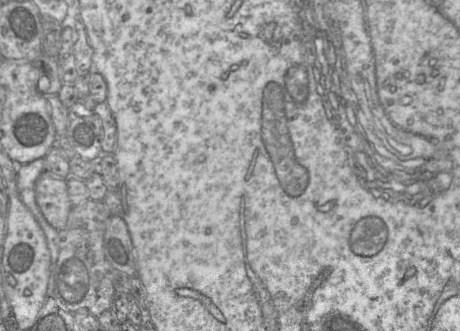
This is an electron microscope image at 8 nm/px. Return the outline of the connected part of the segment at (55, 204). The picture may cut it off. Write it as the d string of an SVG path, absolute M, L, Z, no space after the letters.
M44 170L35 182L35 201L53 228L61 230L65 227L72 209L66 179Z

